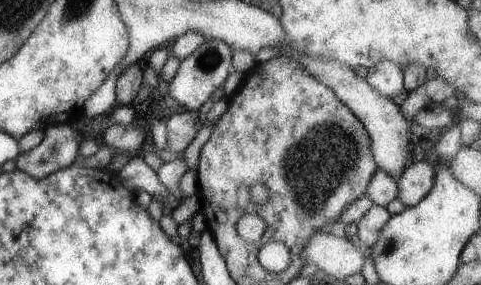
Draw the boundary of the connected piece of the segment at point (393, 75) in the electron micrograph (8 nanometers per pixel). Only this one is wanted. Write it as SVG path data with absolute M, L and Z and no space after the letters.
M380 60L366 71L368 85L383 96L390 98L399 94L402 87L402 67L390 60Z

